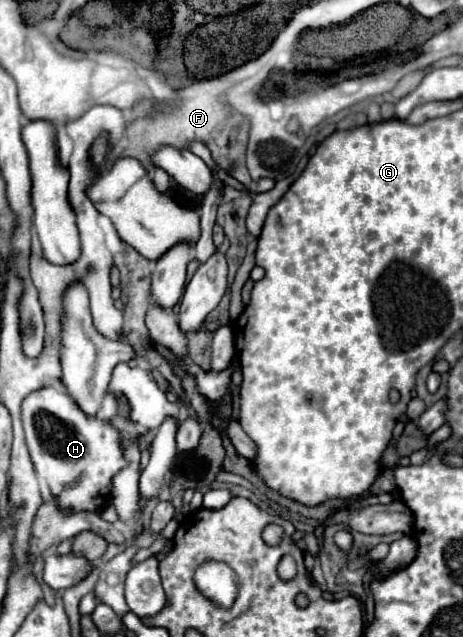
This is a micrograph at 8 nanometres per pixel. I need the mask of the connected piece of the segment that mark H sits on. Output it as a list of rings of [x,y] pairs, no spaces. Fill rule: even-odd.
[[[54,387],[38,389],[24,399],[22,423],[34,469],[48,485],[60,511],[102,511],[112,499],[112,475],[124,467],[120,431],[104,419],[84,415],[68,393]]]

